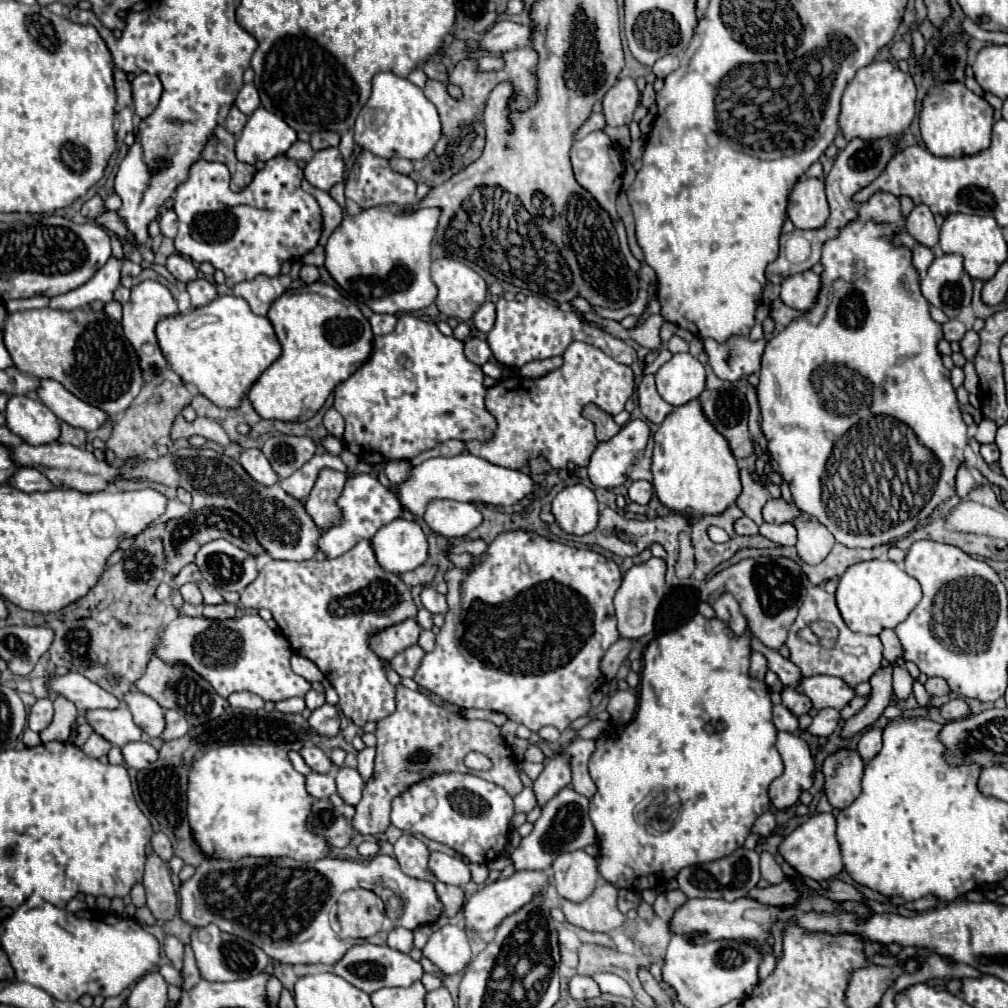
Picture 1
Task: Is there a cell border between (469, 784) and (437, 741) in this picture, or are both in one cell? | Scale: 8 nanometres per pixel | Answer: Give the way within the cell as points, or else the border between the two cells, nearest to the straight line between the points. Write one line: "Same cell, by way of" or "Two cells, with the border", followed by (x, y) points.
Two cells, with the border (406, 791), (436, 775), (458, 772), (461, 774), (476, 774), (486, 781), (491, 781), (497, 786), (502, 787), (513, 798)

